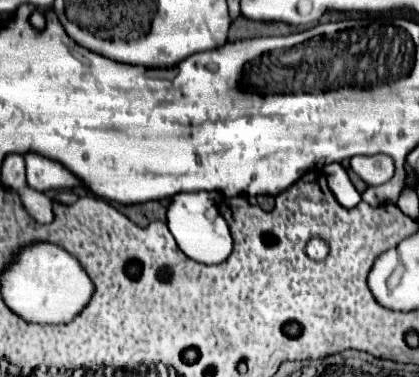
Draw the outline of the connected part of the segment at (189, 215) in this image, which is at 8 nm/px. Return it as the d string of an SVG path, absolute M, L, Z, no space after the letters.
M189 192L177 194L167 210L167 224L177 240L177 246L195 262L201 264L221 264L233 250L233 238L225 218L217 210L219 194L213 192Z

